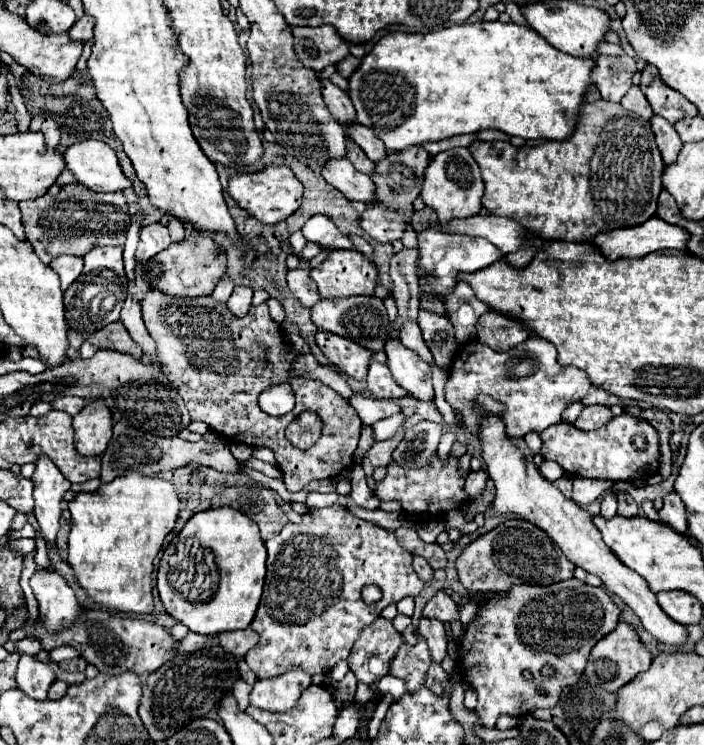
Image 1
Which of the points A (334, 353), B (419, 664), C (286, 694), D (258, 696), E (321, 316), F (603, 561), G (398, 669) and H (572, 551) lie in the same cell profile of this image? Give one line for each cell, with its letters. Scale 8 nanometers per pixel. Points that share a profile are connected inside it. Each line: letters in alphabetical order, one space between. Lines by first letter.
A
B G
C D
E
F H

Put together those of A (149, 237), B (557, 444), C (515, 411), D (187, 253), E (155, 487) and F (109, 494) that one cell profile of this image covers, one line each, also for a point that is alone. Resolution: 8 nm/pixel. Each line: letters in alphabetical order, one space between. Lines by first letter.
A
B
C
D
E F

